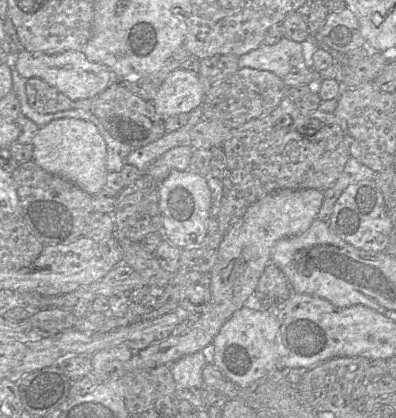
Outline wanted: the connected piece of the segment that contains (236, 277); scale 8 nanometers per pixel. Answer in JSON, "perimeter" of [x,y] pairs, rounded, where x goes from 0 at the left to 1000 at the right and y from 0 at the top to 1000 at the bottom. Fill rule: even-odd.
{"perimeter":[[[715,452],[687,459],[626,495],[614,517],[563,565],[545,629],[533,646],[533,720],[495,775],[470,799],[429,801],[381,828],[341,842],[316,871],[316,895],[434,871],[462,852],[510,840],[538,821],[571,768],[609,739],[644,701],[649,677],[682,629],[692,584],[715,569],[768,557],[801,522],[818,476],[803,452]]]}

